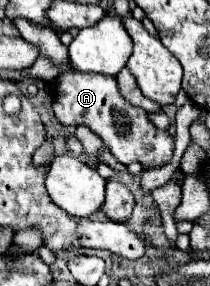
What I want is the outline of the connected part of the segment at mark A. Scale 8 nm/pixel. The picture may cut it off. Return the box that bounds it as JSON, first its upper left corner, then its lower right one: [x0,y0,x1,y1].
[52,70,174,170]

